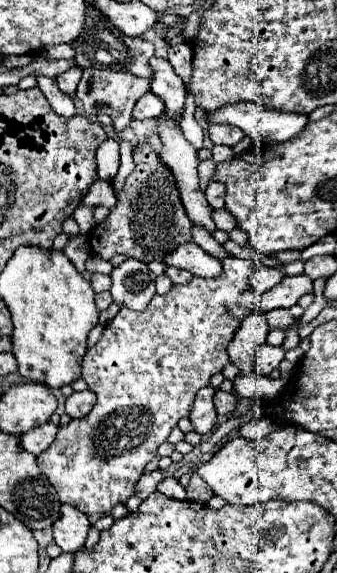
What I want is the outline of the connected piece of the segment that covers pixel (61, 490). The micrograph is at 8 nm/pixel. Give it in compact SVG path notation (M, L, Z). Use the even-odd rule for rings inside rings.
M226 257L222 265L224 273L220 277L194 277L186 285L174 285L170 293L156 295L144 311L122 307L106 325L100 341L86 351L82 379L90 381L98 401L88 417L70 419L68 425L60 425L52 445L36 457L42 475L54 485L62 503L70 503L86 515L108 515L114 505L124 505L132 497L146 463L158 455L158 447L168 439L172 427L182 417L188 417L196 389L210 385L210 377L230 361L226 347L244 317L256 311L260 297L254 297L248 285L248 273L256 267L252 259Z

